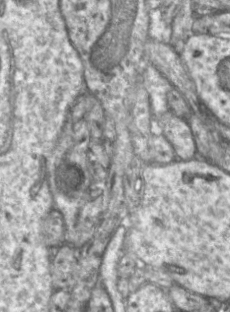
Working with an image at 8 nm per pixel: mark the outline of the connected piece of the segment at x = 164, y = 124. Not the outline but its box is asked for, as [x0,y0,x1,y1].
[151,111,197,161]

